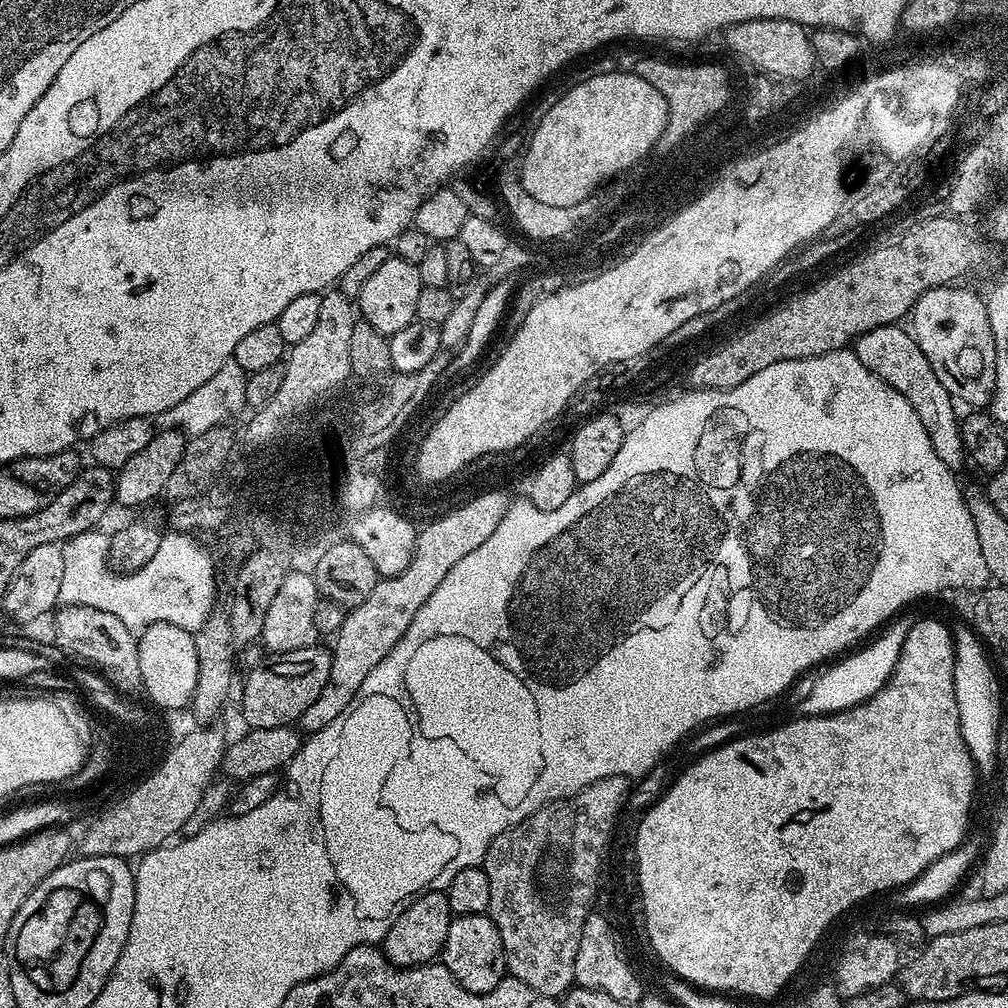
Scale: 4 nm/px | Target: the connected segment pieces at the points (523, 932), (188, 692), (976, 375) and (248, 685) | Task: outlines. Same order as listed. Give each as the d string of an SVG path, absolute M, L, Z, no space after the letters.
M604 780L596 784L596 787L588 789L583 796L574 794L565 800L555 800L553 804L543 804L534 814L530 814L522 822L518 822L513 828L507 828L494 842L490 842L488 853L484 855L483 870L486 878L490 878L490 902L488 903L487 915L498 926L502 946L504 947L504 962L511 979L526 982L530 990L538 990L538 994L546 994L557 998L563 997L568 989L574 984L574 958L577 958L576 941L579 939L580 921L584 912L587 911L588 900L591 900L593 877L596 873L596 864L599 863L600 852L603 851L604 840L607 839L608 828L611 828L612 816L615 816L616 809L624 799L624 780Z
M166 622L143 629L138 636L138 666L142 670L143 691L148 691L153 700L151 703L157 709L187 709L191 705L194 686L198 682L198 650L193 633Z
M964 286L926 290L911 310L910 331L922 354L926 354L926 362L934 366L938 382L946 386L953 401L961 405L988 406L996 388L996 347L990 330L990 314L983 295L960 287Z
M320 647L277 652L247 673L244 693L240 696L240 712L249 729L292 726L299 721L300 715L322 694L332 678L332 653L327 647Z

